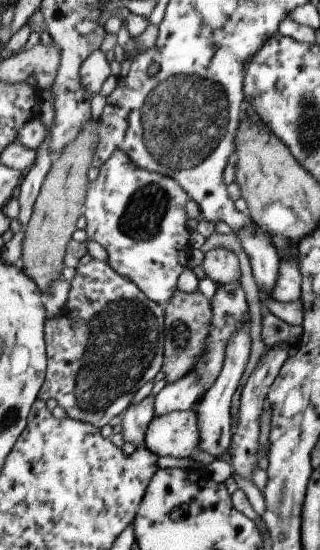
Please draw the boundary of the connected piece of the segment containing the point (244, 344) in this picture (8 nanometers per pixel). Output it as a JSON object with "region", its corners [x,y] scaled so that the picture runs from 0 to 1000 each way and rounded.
{"region":[[[775,584],[772,589],[763,589],[734,607],[725,609],[722,615],[716,615],[713,627],[700,638],[700,655],[688,676],[678,680],[672,693],[659,698],[659,704],[641,711],[603,744],[603,749],[613,755],[613,771],[622,789],[619,807],[613,813],[616,822],[678,829],[713,816],[719,795],[725,793],[716,785],[716,729],[722,725],[722,718],[728,718],[728,713],[741,707],[741,695],[753,685],[753,678],[759,678],[766,660],[772,660],[781,627]]]}

